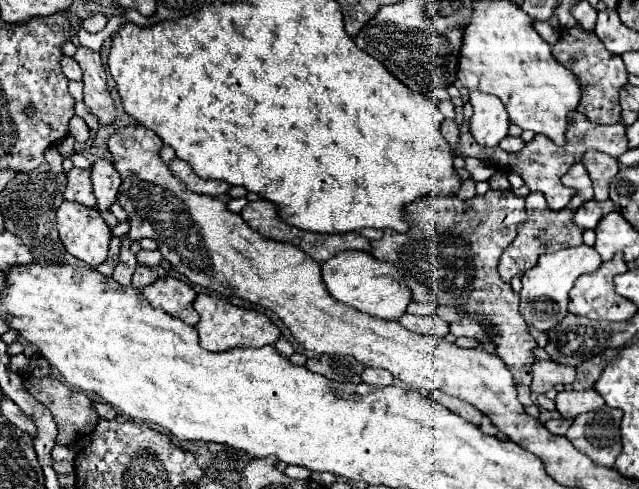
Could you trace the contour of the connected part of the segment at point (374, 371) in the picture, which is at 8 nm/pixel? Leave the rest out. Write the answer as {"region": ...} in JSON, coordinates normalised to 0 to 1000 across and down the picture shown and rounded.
{"region":[[[573,753],[567,765],[567,777],[585,793],[601,793],[613,785],[613,765],[607,757],[592,757],[592,753]]]}

